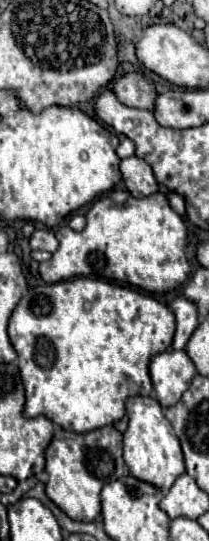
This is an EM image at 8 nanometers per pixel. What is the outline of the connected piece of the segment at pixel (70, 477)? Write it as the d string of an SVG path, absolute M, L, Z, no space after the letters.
M56 425L54 439L46 449L46 471L50 475L46 483L46 495L74 521L96 521L100 517L100 491L106 483L128 475L128 467L122 459L122 433L112 425L88 431L72 433Z

